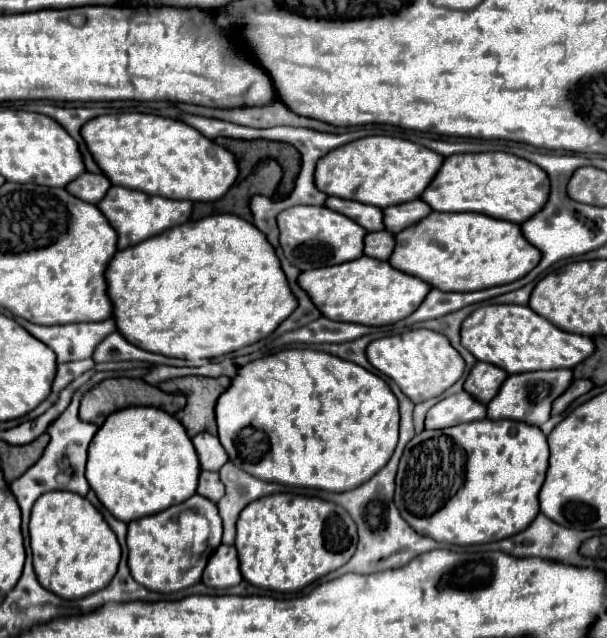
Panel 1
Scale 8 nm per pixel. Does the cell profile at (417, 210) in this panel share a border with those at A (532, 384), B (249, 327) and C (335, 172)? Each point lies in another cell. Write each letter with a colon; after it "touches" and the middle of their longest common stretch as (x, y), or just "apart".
A: apart
B: apart
C: touches (401, 203)

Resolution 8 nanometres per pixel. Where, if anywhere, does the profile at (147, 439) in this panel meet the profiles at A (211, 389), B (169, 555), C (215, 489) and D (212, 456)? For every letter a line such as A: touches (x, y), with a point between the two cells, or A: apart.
A: touches (185, 430)
B: touches (162, 510)
C: touches (198, 481)
D: touches (196, 454)

